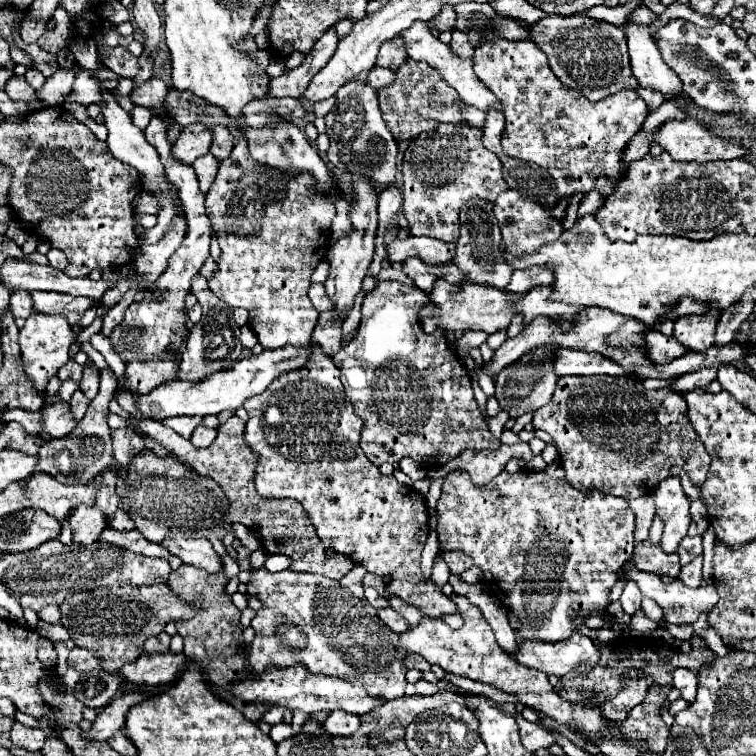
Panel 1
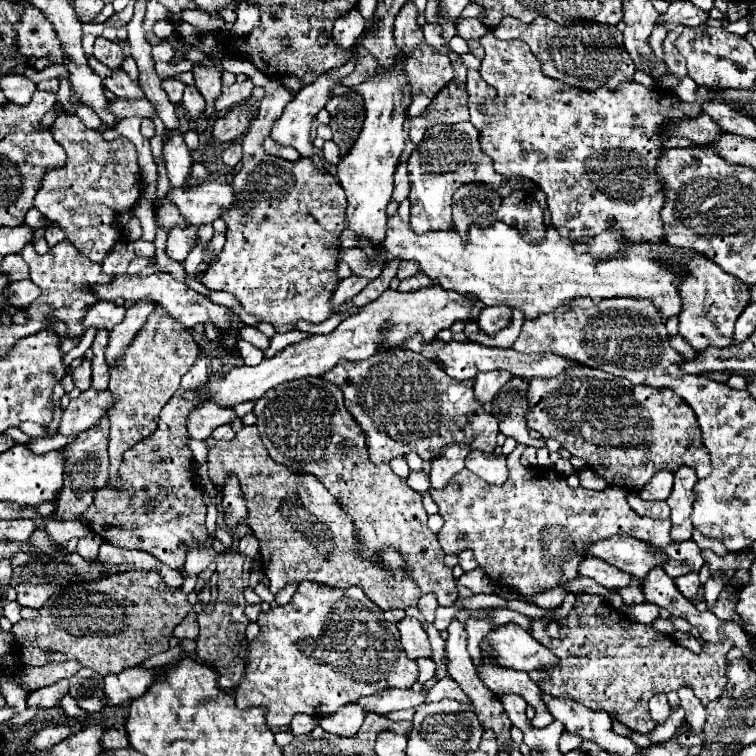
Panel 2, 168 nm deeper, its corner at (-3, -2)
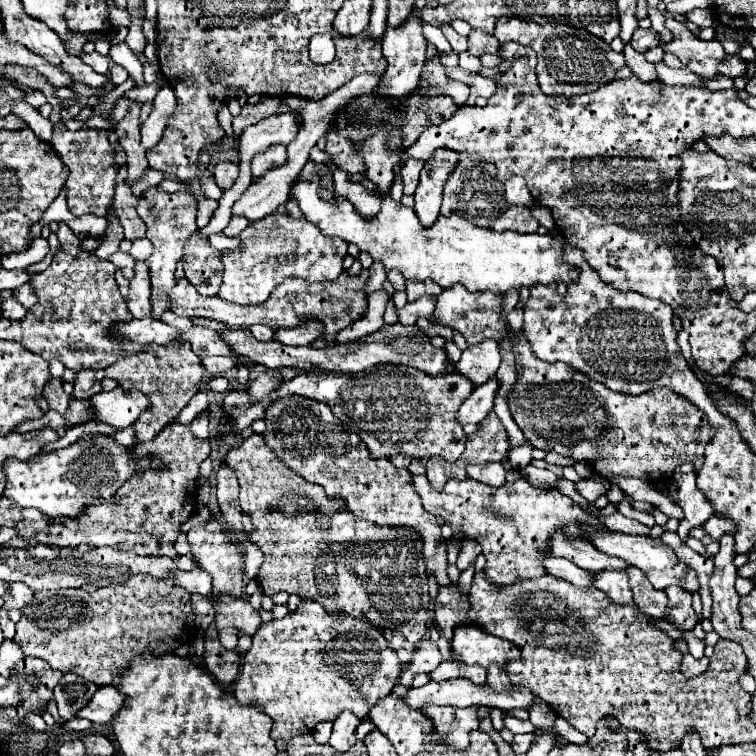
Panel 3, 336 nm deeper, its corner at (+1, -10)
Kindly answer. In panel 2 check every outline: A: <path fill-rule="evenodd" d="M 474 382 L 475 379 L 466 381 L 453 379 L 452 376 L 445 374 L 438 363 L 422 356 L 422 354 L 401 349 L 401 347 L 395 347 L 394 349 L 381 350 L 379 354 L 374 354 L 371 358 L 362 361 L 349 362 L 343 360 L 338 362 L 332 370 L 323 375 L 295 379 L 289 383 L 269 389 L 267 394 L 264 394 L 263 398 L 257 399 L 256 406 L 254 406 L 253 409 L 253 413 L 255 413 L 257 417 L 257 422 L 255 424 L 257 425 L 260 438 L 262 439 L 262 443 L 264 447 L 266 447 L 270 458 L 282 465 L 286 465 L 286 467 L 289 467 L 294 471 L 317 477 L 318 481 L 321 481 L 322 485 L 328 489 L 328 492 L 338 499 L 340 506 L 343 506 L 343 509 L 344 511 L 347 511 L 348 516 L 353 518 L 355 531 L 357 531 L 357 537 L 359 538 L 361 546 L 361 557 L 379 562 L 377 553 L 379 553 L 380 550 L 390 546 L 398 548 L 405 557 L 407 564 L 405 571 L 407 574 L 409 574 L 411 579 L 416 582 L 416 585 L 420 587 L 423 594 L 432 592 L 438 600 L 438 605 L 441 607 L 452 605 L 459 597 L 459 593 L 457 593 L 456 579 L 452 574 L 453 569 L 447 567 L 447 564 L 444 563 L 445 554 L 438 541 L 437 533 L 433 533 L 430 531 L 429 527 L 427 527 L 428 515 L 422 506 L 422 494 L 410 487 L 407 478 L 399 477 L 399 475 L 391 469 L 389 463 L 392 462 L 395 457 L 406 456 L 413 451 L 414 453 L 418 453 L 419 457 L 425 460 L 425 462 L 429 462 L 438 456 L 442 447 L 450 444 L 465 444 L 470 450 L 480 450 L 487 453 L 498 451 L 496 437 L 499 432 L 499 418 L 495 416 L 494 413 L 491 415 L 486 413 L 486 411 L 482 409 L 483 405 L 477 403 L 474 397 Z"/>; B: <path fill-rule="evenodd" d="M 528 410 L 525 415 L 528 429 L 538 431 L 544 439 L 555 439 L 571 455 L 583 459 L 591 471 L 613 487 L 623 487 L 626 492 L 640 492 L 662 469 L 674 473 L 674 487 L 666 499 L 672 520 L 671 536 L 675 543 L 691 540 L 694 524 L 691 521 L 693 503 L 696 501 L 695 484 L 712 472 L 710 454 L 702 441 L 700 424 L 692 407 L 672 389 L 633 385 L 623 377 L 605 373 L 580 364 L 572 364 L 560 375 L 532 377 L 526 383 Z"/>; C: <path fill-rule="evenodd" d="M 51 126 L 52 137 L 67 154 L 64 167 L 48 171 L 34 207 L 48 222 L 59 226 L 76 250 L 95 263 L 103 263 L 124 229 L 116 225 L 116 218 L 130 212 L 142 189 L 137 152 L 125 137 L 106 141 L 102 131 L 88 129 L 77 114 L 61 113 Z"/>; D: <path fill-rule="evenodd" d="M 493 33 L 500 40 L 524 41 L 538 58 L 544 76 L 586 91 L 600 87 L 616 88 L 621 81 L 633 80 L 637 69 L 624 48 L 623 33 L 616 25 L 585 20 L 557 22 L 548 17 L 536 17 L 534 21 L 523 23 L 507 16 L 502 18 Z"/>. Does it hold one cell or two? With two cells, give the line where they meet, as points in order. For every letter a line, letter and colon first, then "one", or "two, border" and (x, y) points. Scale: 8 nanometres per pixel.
A: two, border (318, 376), (341, 391), (345, 408), (364, 433), (368, 457), (374, 463), (388, 463)
B: two, border (673, 472), (680, 466), (687, 465), (691, 466), (699, 477)
C: one
D: one

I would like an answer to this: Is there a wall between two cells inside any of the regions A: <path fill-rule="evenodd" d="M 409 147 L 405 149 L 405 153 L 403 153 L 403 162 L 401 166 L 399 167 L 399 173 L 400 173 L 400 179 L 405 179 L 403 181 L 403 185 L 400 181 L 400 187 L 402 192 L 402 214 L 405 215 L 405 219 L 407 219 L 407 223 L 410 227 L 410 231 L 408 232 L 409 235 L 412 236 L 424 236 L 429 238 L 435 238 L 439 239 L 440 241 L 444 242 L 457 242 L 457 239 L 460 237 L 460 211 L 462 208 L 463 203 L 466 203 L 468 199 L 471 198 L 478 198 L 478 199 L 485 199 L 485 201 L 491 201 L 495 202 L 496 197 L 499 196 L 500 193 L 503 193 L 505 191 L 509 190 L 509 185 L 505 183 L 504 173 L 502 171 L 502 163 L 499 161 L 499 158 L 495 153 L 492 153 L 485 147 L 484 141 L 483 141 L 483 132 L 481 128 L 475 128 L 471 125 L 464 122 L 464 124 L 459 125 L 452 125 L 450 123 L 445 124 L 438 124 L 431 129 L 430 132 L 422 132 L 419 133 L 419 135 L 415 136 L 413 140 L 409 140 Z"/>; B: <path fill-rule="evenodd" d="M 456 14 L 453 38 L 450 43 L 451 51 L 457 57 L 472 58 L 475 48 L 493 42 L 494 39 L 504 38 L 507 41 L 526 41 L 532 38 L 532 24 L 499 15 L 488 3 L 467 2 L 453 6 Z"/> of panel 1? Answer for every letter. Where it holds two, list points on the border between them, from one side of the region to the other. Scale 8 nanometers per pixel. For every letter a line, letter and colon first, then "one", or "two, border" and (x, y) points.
A: one
B: two, border (455, 28), (462, 30), (467, 35), (468, 42), (474, 48)

